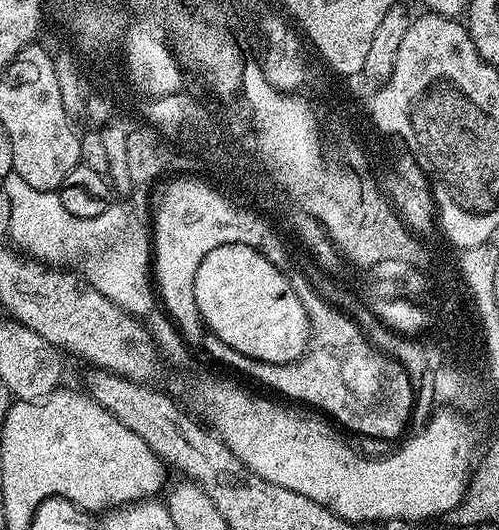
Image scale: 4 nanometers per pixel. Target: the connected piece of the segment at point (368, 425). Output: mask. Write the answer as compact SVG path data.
M306 278L294 281L295 293L301 298L307 315L309 339L306 342L305 354L288 364L255 361L254 383L264 384L291 400L300 400L303 404L312 404L320 408L328 417L336 416L347 428L360 432L363 436L376 436L379 440L391 440L404 435L415 403L416 389L411 377L399 363L398 359L383 361L383 356L374 348L362 328L343 311L338 311L319 295L314 285Z

